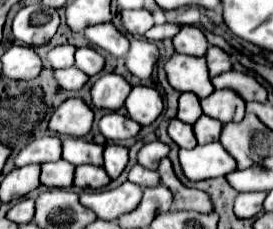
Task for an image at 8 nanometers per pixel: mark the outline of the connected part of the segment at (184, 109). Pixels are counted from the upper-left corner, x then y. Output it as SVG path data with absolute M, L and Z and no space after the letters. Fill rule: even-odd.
M181 93L177 119L193 125L201 115L203 115L203 111L201 111L201 105L199 105L199 97L195 93Z

